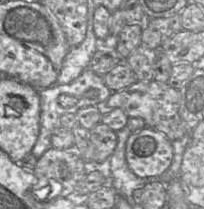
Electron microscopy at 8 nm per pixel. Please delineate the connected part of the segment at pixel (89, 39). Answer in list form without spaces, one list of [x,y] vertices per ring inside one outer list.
[[[87,18],[85,39],[81,44],[72,47],[66,55],[57,78],[58,84],[69,84],[78,78],[89,67],[90,60],[97,49],[100,40],[93,28],[93,18]]]

